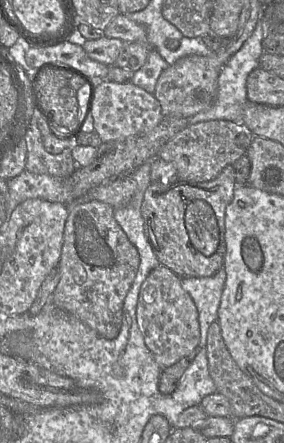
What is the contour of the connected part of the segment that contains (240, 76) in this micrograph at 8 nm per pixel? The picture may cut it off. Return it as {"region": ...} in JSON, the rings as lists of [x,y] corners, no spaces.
{"region":[[[259,18],[259,21],[257,22],[250,37],[222,67],[218,77],[218,92],[216,101],[209,109],[188,117],[188,125],[212,120],[228,120],[243,123],[244,110],[248,102],[246,80],[248,75],[254,69],[259,67],[259,59],[264,53],[262,48],[262,41],[266,34],[267,23],[262,22]]]}

